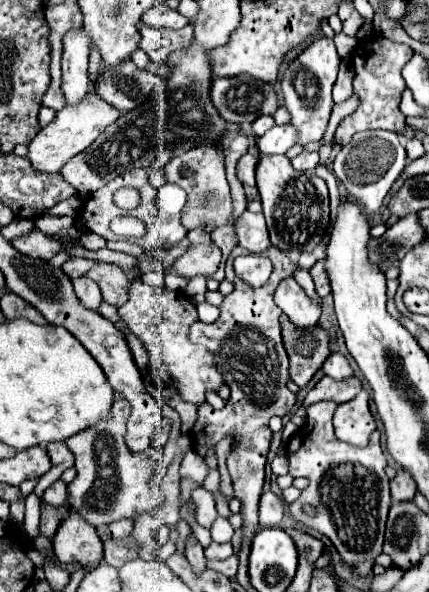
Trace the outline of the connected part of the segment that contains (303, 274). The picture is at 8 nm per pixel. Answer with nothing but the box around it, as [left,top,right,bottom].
[294,267,322,305]

